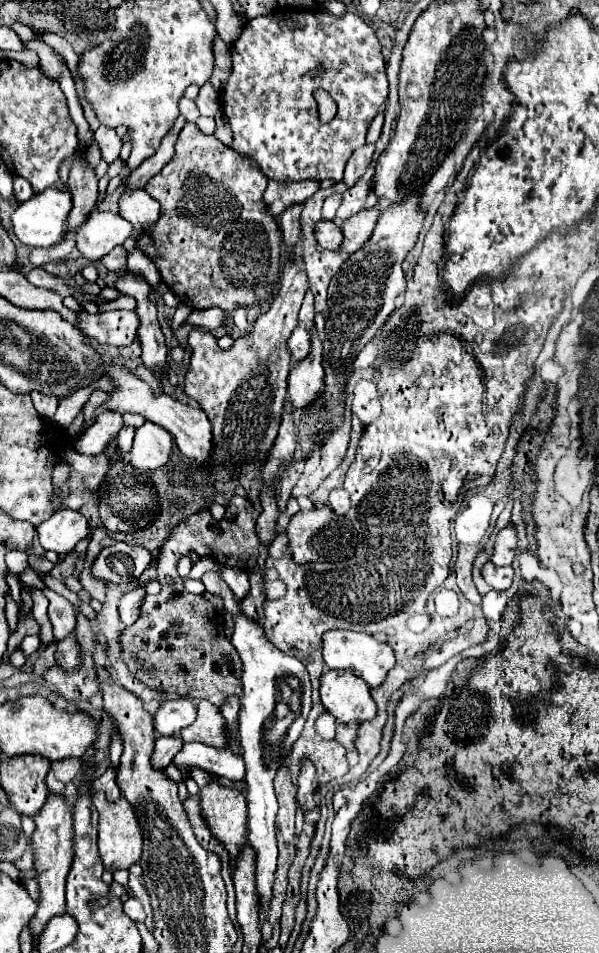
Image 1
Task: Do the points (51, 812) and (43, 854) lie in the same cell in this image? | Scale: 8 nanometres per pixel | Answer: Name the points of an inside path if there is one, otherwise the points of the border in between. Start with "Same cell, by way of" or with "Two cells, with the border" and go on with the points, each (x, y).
Same cell, by way of (44, 833)

